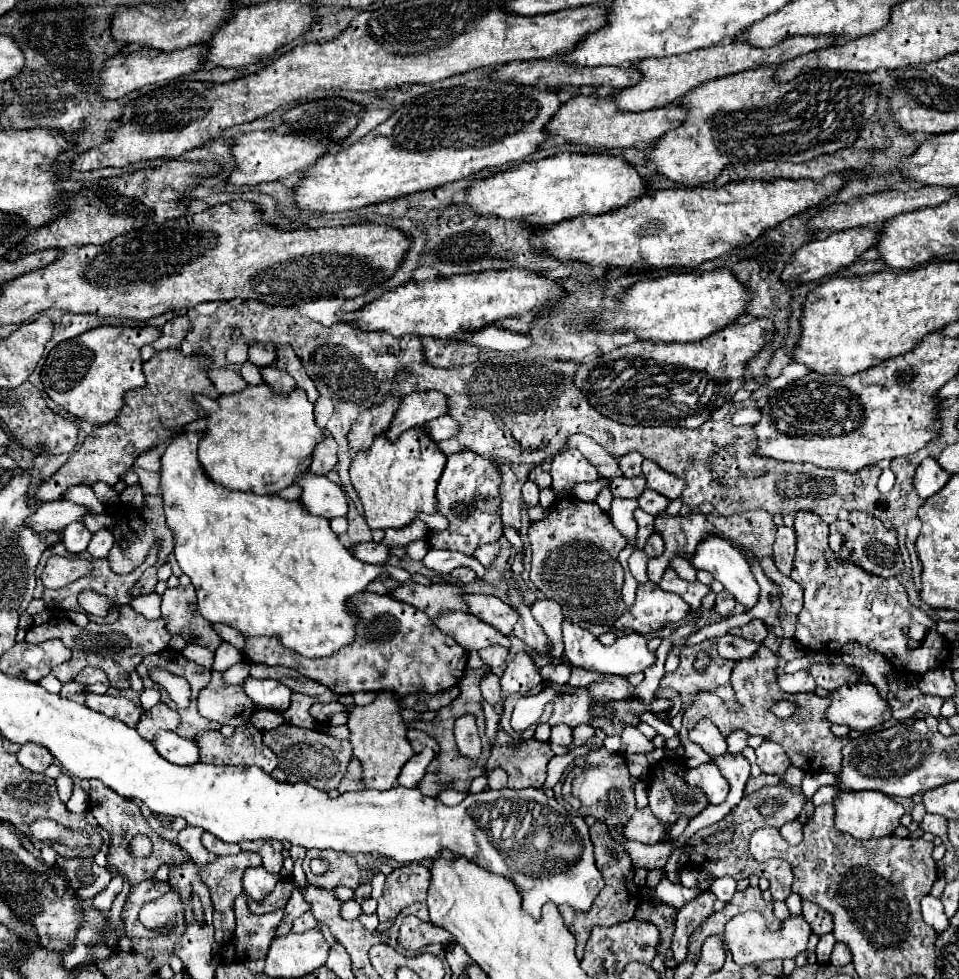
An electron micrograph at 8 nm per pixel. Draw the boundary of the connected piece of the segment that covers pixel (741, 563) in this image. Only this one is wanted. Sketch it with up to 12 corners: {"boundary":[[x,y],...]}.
{"boundary":[[708,537],[694,553],[748,609],[760,587],[746,555],[730,541]]}

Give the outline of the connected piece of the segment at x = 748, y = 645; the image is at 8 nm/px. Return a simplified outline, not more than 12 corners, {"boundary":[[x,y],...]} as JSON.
{"boundary":[[730,634],[711,640],[730,660],[750,657],[760,644]]}

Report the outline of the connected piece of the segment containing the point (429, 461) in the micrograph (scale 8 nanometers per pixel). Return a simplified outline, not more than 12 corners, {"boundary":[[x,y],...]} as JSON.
{"boundary":[[418,429],[350,465],[370,529],[438,513],[446,465]]}

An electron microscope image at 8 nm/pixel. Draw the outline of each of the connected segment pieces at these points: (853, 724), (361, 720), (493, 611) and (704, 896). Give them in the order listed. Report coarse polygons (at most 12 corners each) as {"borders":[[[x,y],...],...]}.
{"borders":[[[842,685],[826,719],[870,731],[890,719],[874,685]],[[394,695],[348,717],[364,787],[392,789],[414,755]],[[464,595],[470,613],[510,635],[518,611],[494,595]],[[702,891],[676,917],[672,953],[688,955],[690,935],[714,913],[714,893]]]}

